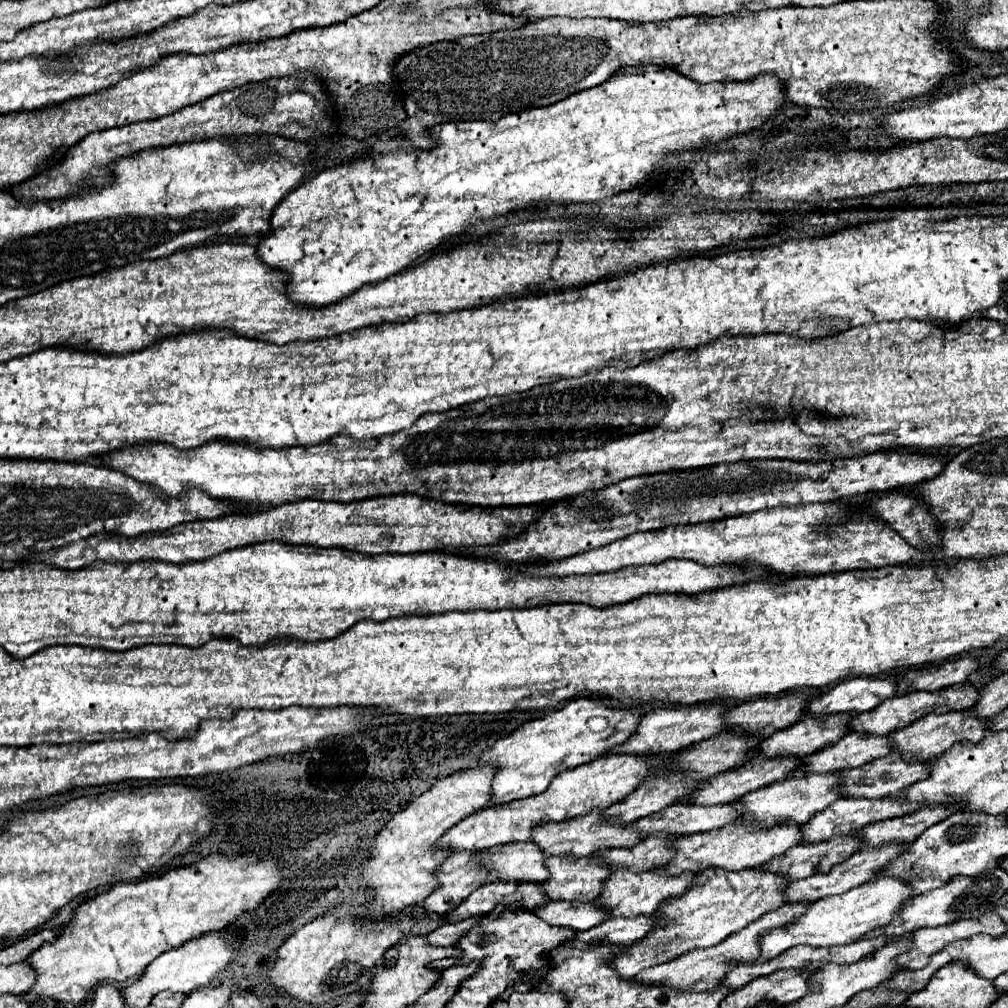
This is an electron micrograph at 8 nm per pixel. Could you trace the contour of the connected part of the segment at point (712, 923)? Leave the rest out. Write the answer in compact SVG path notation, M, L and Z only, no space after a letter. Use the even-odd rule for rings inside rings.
M708 869L694 877L690 889L676 899L668 899L660 903L656 915L662 919L660 927L654 929L636 941L630 949L612 955L608 963L618 971L622 979L632 979L638 971L668 963L686 951L696 947L712 947L722 943L732 933L738 933L752 921L760 919L764 913L774 911L784 905L784 887L788 887L788 879L782 875L774 875L760 869L744 869L744 871L720 871Z

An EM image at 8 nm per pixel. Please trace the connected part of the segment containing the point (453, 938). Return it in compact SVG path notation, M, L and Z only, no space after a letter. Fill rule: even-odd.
M472 917L472 919L464 919L464 921L458 921L458 923L450 923L450 925L440 925L438 929L434 929L426 941L430 945L452 945L456 943L464 933L468 933L476 923L480 921L480 917Z

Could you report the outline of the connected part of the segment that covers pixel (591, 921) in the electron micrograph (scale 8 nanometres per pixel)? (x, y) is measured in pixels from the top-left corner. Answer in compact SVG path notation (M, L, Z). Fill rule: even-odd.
M596 901L592 903L546 903L542 907L536 907L534 913L550 925L568 927L574 931L586 931L588 927L594 927L596 923L608 919L608 915L604 915L604 911L596 907Z

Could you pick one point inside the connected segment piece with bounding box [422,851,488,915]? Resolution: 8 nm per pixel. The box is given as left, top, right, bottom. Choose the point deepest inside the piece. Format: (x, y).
(457, 877)

